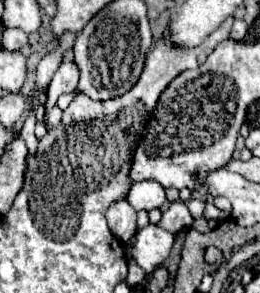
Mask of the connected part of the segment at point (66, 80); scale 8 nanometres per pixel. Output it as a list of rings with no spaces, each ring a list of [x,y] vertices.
[[[62,62],[60,68],[56,70],[50,86],[48,86],[48,92],[46,92],[46,104],[44,104],[46,112],[56,106],[58,98],[64,92],[74,92],[76,84],[78,84],[78,68],[76,68],[76,64],[74,62]]]

